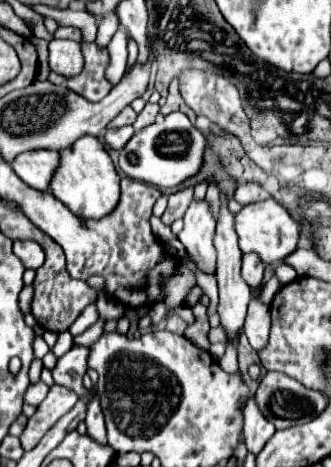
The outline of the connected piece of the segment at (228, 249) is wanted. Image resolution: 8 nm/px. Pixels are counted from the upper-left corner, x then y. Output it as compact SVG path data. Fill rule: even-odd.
M222 192L220 194L220 214L218 214L218 224L216 224L216 236L214 236L214 246L218 250L218 268L216 268L216 276L218 276L218 286L220 286L220 304L218 304L218 314L222 320L222 326L226 328L228 340L232 340L246 318L246 308L250 302L250 286L242 280L240 276L240 264L242 264L242 250L238 248L238 236L234 232L234 214L228 210L228 198Z

